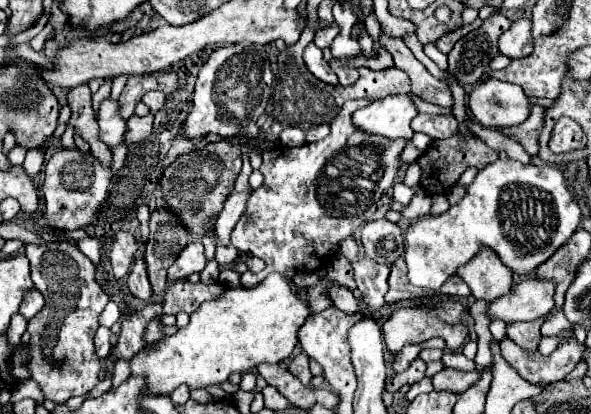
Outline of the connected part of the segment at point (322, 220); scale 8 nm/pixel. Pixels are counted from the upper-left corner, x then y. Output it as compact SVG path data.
M368 99L362 101L348 101L332 119L330 123L330 135L316 143L306 143L300 147L274 147L266 149L262 153L262 175L264 185L260 189L254 189L246 201L246 211L238 219L234 231L232 231L232 245L240 253L250 253L254 257L260 257L266 263L266 269L262 273L242 273L242 285L244 287L256 287L258 281L268 277L268 273L276 271L286 277L292 291L298 287L294 285L294 279L288 277L288 271L292 273L306 273L322 269L330 263L330 259L338 253L338 247L342 239L350 237L360 225L370 221L370 217L376 211L376 205L384 191L388 191L394 183L396 171L398 171L398 157L406 145L404 139L386 139L386 137L372 137L364 135L362 131L354 129L352 125L352 113L364 105L368 105Z

